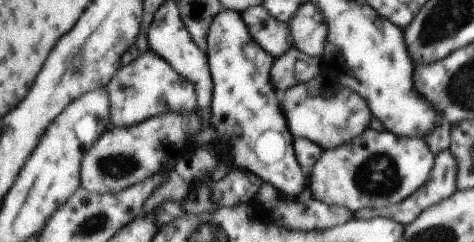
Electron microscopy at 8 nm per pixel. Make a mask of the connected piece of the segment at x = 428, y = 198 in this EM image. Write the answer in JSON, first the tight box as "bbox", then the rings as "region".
{"bbox":[353,149,457,226],"region":[[[446,149],[433,158],[433,165],[424,184],[417,188],[403,201],[382,209],[360,209],[353,213],[357,219],[386,217],[406,226],[425,208],[448,198],[456,189],[457,162],[452,153]]]}

